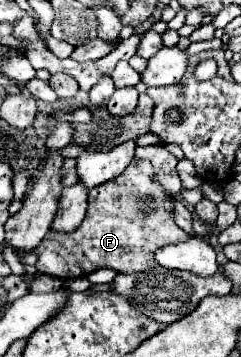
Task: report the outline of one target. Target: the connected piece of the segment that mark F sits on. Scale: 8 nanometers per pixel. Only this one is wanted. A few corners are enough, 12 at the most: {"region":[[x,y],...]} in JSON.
{"region":[[145,159],[49,229],[35,269],[59,279],[157,267],[187,241]]}

